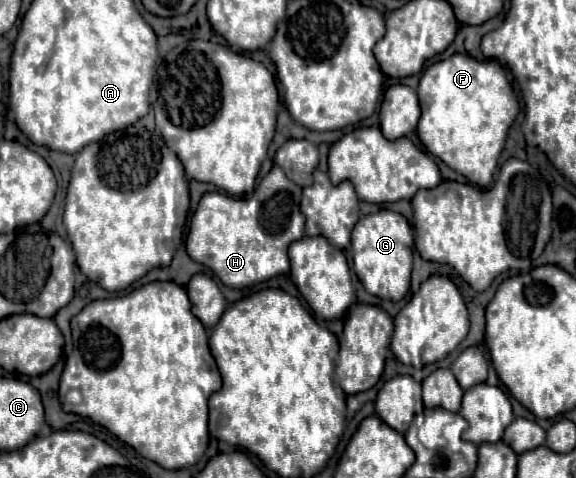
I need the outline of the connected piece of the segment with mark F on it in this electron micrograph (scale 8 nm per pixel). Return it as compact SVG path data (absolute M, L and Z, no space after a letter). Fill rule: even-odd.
M454 54L426 68L418 84L418 98L422 108L418 138L426 150L472 184L488 186L494 178L508 128L520 110L504 68L496 60L480 62L468 54Z

